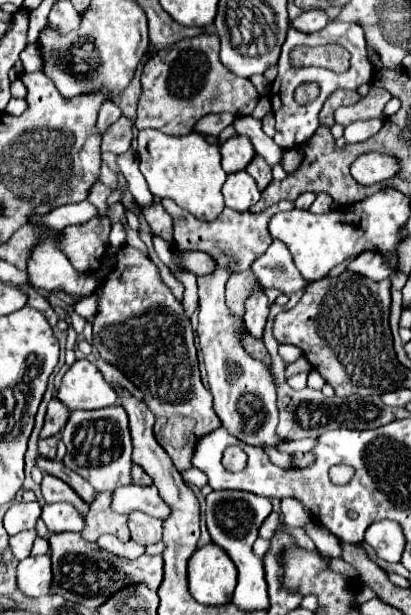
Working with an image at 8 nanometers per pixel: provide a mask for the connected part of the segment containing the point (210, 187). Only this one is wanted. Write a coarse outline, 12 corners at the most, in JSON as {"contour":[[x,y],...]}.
{"contour":[[138,134],[148,188],[204,222],[224,210],[220,148]]}

